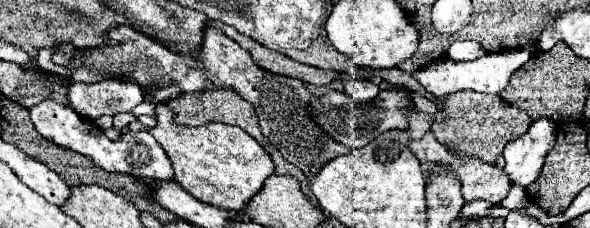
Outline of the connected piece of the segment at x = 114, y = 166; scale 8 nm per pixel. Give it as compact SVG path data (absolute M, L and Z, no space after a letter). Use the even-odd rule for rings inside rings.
M44 100L36 106L36 110L30 110L32 122L36 124L36 130L44 134L48 140L56 142L58 146L68 146L88 158L92 158L96 164L100 164L104 170L112 172L124 172L134 178L150 178L150 180L170 180L172 178L172 166L162 150L162 146L156 142L156 138L148 130L140 132L122 132L120 140L112 142L108 140L102 130L90 122L88 118L82 118L72 108L56 104L54 100Z

